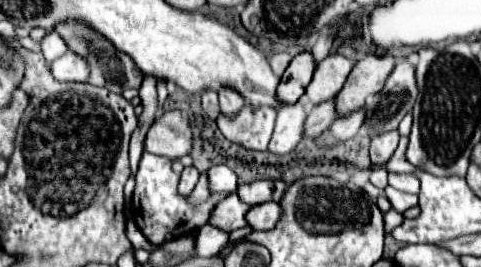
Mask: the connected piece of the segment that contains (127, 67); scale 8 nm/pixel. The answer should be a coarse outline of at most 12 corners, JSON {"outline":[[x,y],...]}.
{"outline":[[59,25],[89,61],[89,83],[113,93],[141,87],[133,59],[89,25]]}

